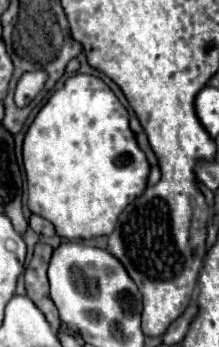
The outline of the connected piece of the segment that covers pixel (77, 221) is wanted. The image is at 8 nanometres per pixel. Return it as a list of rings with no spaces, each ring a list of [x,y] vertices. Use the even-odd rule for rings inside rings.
[[[74,74],[50,96],[46,106],[30,124],[22,152],[28,180],[28,208],[32,214],[50,220],[60,238],[88,240],[110,234],[122,210],[146,190],[150,164],[128,126],[128,118],[128,110],[102,78]]]

